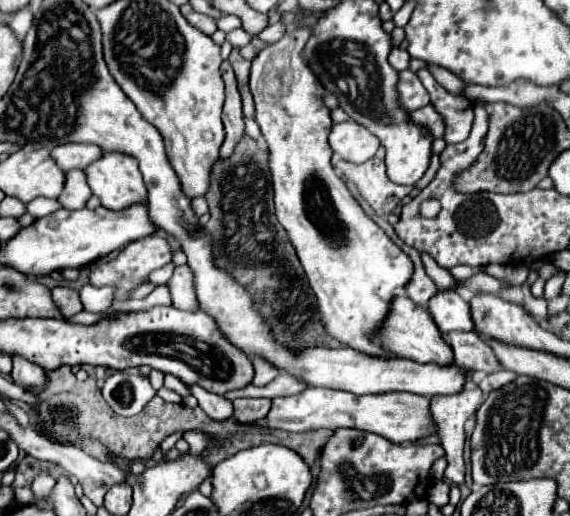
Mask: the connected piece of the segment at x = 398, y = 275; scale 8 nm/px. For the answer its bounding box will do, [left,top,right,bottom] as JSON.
[250,27,412,355]

